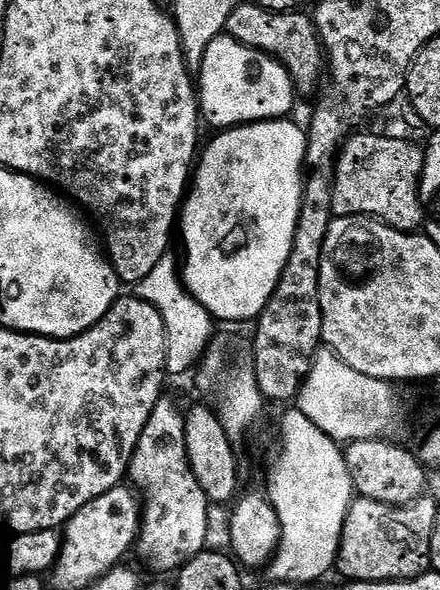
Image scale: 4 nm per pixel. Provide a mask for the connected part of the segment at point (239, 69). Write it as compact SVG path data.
M232 36L213 38L197 69L199 110L215 130L258 124L261 120L282 120L295 104L297 89L287 68L266 52L259 52Z

